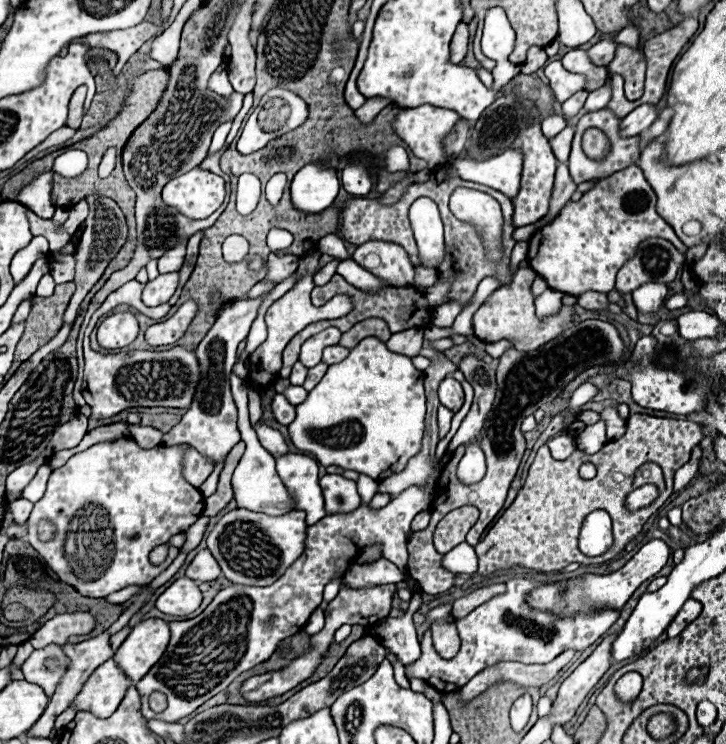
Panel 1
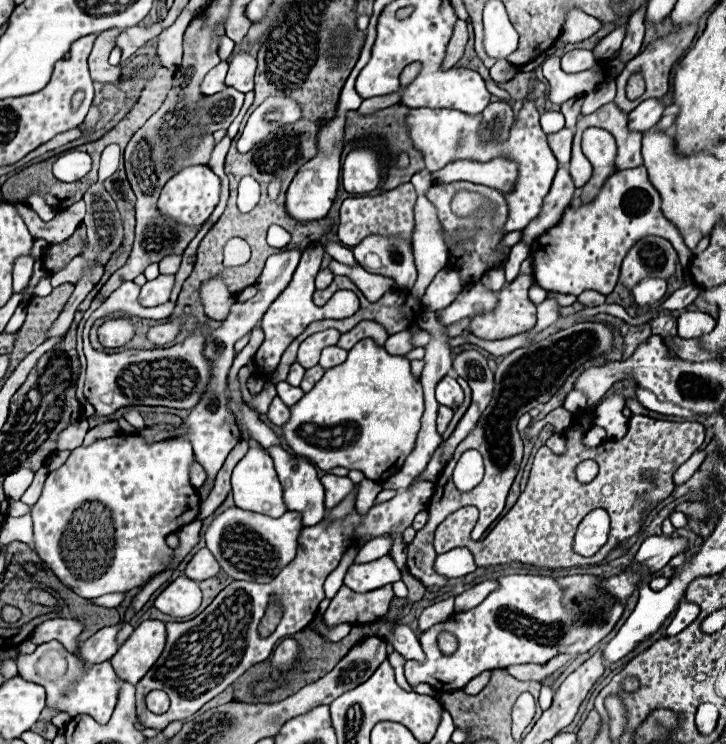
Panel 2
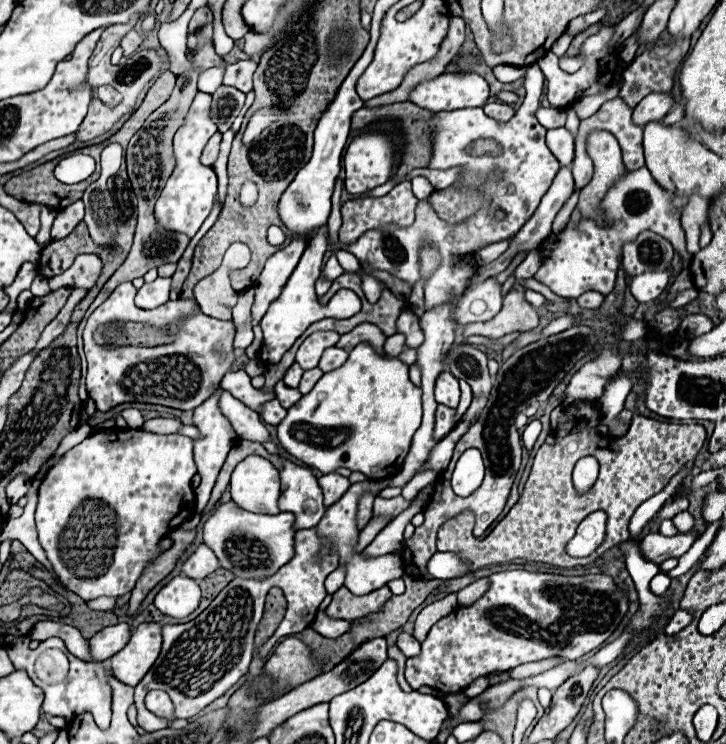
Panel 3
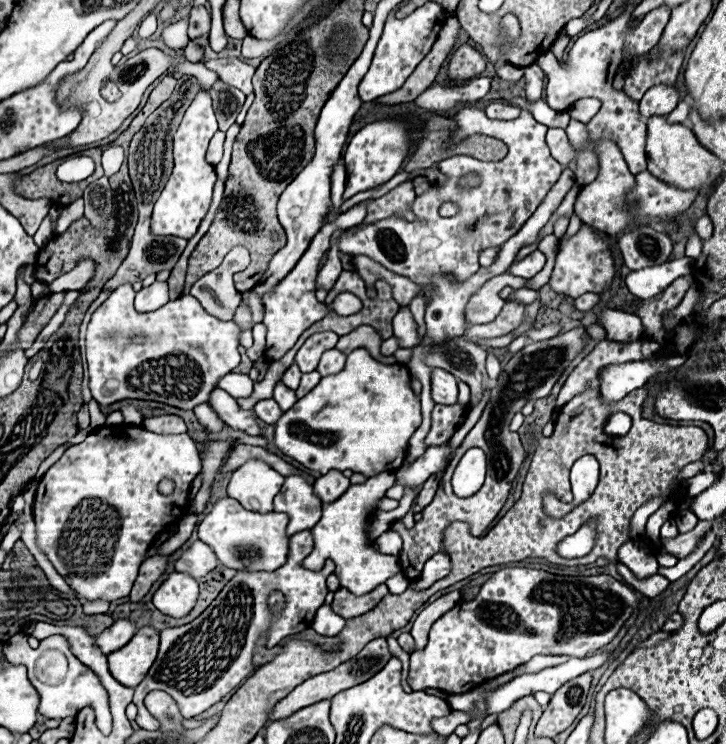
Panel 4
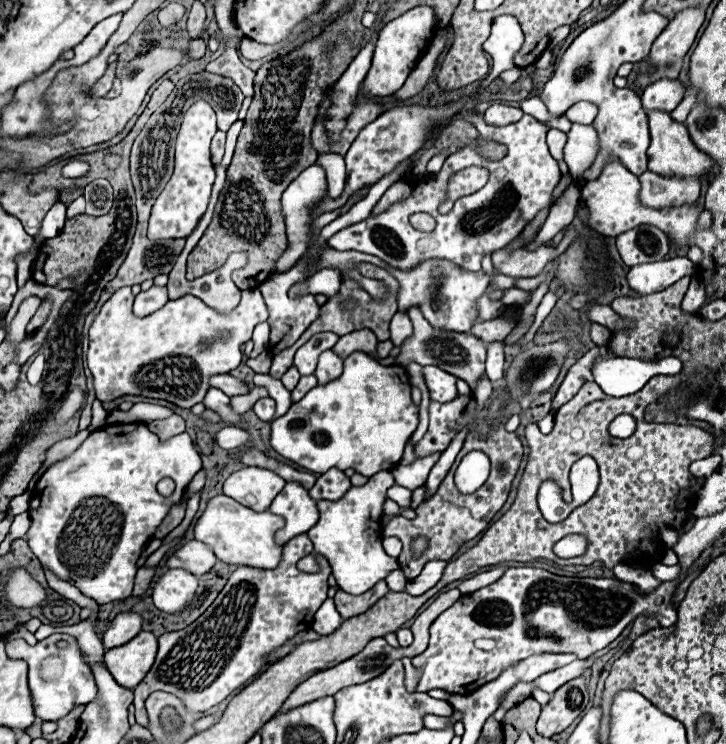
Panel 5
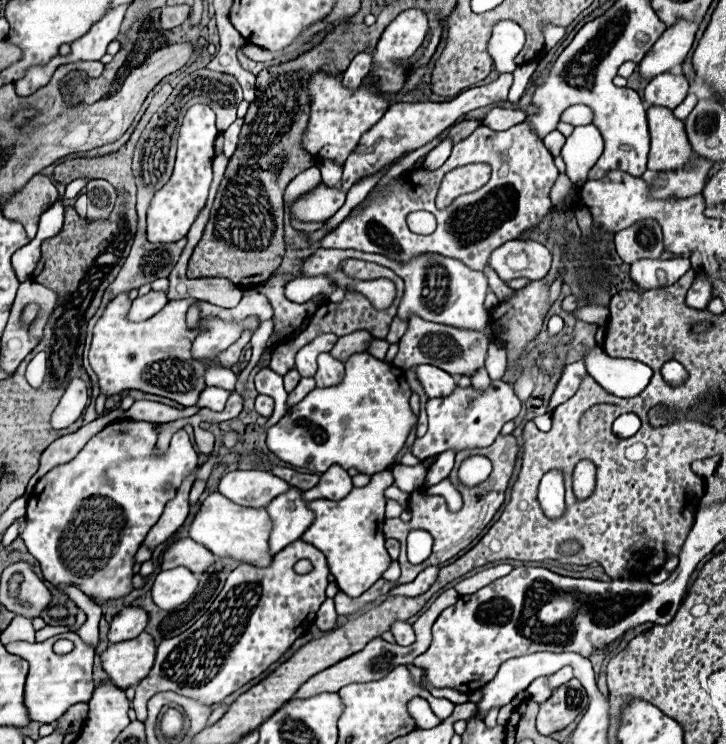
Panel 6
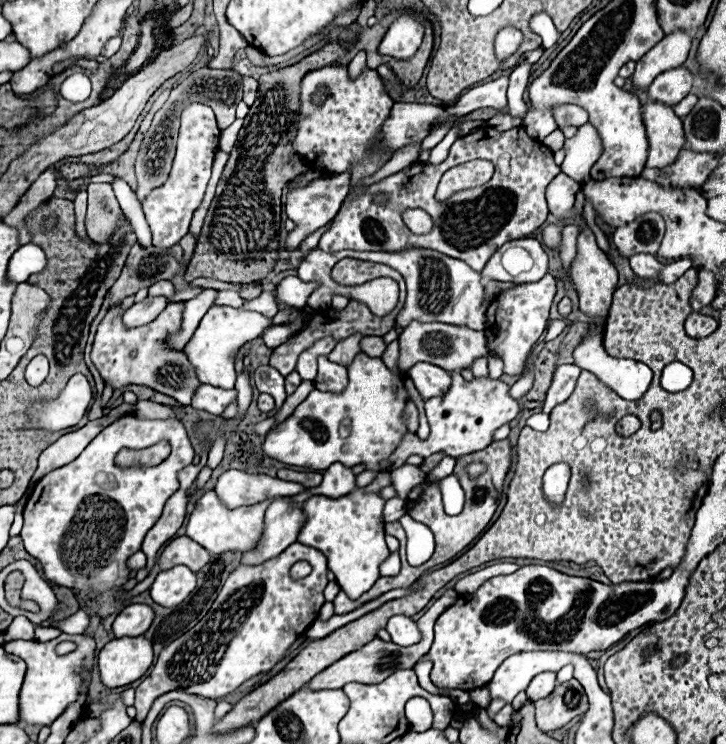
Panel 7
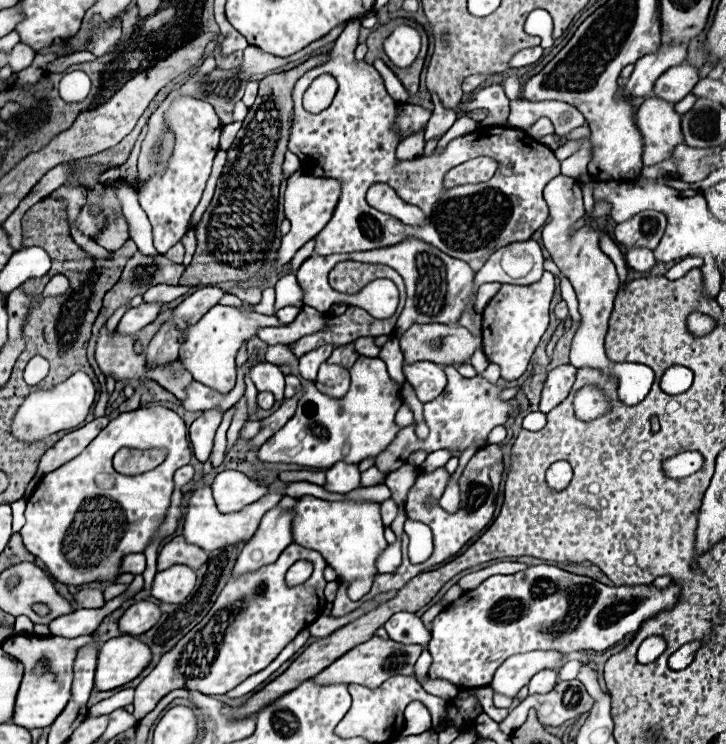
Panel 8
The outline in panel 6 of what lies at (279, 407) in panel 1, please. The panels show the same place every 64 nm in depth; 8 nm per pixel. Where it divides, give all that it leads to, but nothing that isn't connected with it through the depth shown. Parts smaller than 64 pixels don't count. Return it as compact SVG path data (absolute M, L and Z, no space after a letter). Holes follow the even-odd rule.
M258 394L258 398L256 398L256 410L258 410L260 416L268 418L272 414L272 410L274 410L274 400L270 396Z

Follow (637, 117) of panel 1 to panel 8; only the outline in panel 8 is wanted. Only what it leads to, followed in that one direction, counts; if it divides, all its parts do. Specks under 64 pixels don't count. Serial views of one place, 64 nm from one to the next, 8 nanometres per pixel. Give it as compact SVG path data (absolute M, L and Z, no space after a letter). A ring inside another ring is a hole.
M682 62L680 66L674 66L674 68L666 70L656 80L654 94L660 96L662 100L668 100L668 102L680 102L686 94L692 92L692 88L696 86L698 80L700 80L698 68Z

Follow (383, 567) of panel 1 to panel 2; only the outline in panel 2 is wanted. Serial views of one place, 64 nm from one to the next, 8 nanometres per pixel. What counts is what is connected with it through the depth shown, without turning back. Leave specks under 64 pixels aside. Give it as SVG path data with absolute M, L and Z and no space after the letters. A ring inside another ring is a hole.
M382 556L366 564L354 562L346 572L344 585L357 593L365 593L388 584L392 574L394 574L394 560L390 556Z

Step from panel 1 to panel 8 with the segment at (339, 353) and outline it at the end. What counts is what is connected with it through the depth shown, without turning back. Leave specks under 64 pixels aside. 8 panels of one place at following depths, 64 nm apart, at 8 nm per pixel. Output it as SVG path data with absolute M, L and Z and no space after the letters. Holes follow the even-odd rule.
M324 362L316 378L316 388L330 398L344 398L350 388L350 372L346 368Z

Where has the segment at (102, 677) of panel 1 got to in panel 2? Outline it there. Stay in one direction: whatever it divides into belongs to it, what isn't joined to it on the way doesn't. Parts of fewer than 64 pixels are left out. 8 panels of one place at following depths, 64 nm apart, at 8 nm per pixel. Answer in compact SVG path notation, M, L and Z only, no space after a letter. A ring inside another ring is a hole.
M50 640L46 644L40 644L32 654L18 654L16 656L16 664L18 664L18 672L20 676L24 676L26 680L32 680L40 686L46 688L46 708L56 708L58 712L66 712L70 716L78 716L78 714L90 714L96 722L106 724L112 716L112 710L116 706L116 696L118 696L118 686L122 684L122 680L118 680L116 672L112 670L112 666L108 662L102 664L92 664L92 666L82 666L82 662L64 650L64 646L58 640ZM46 650L60 650L66 660L68 660L68 672L62 676L62 680L56 682L46 682L44 678L40 678L34 670L38 658L46 652ZM66 688L70 688L66 692Z

